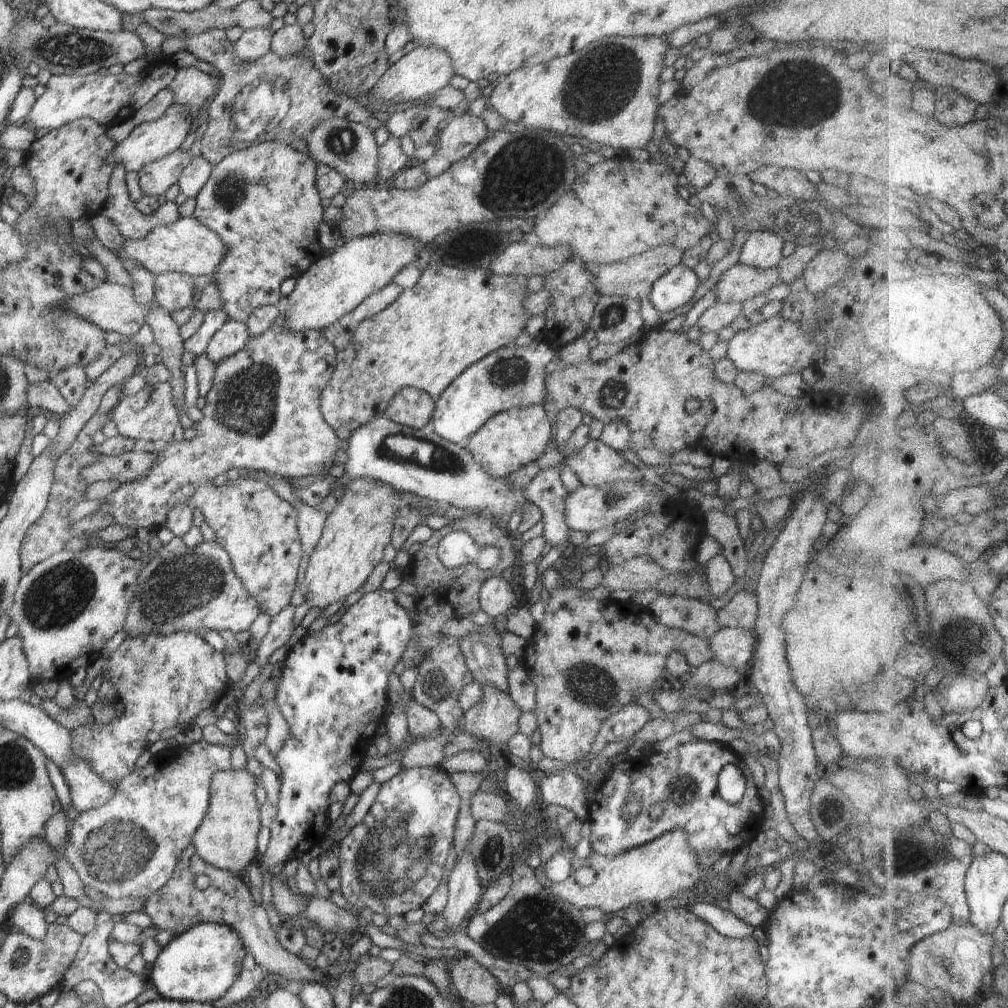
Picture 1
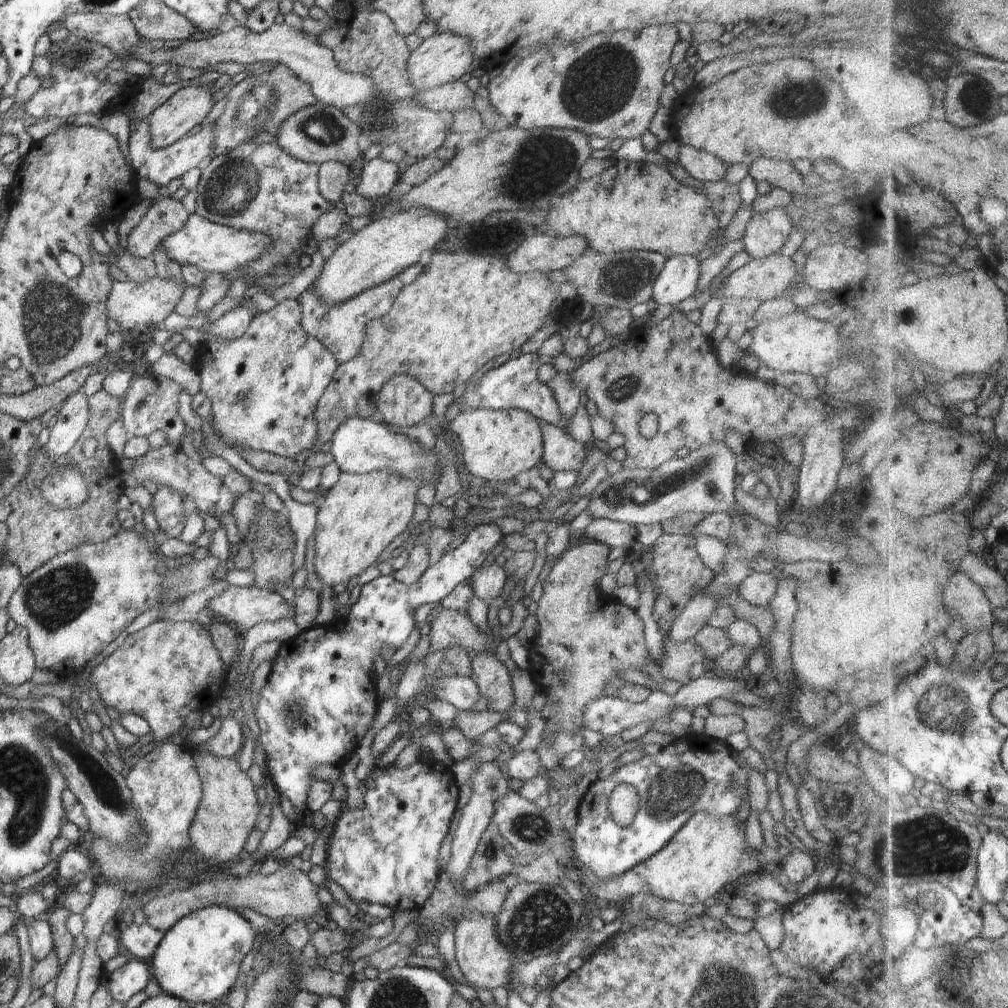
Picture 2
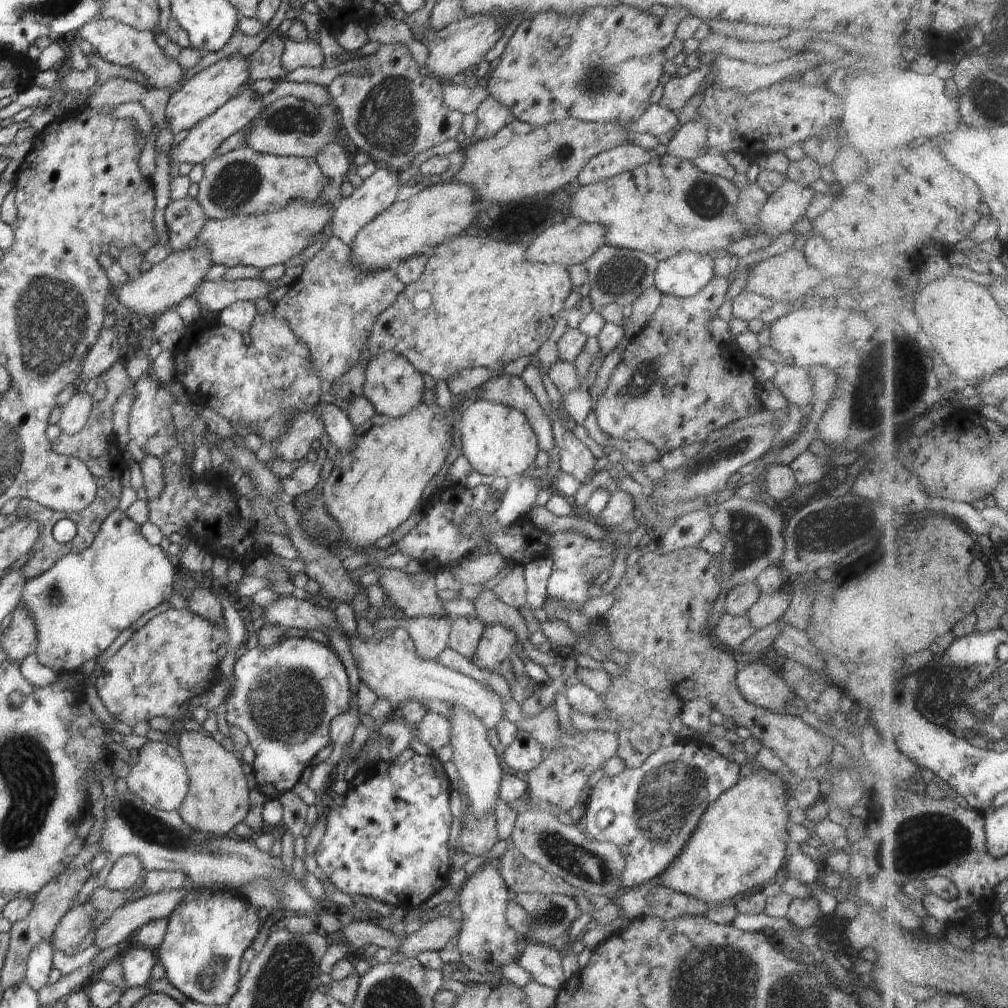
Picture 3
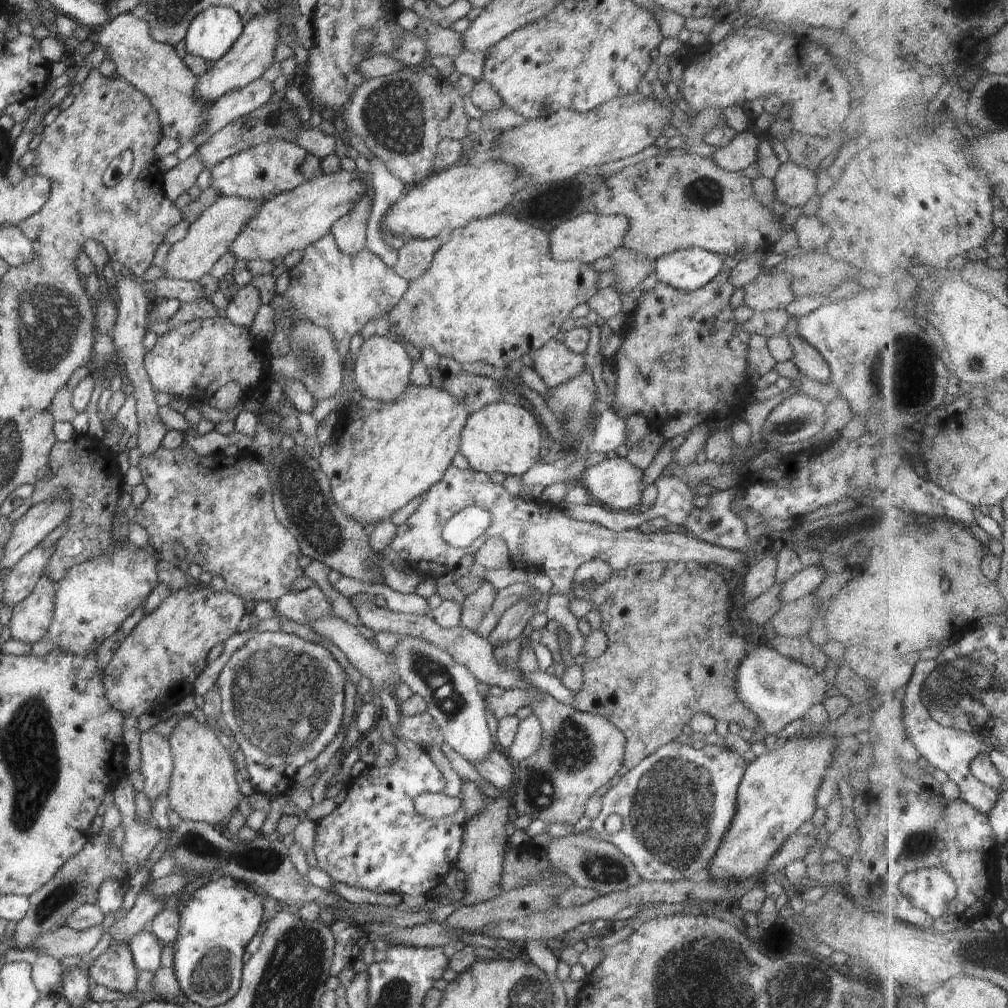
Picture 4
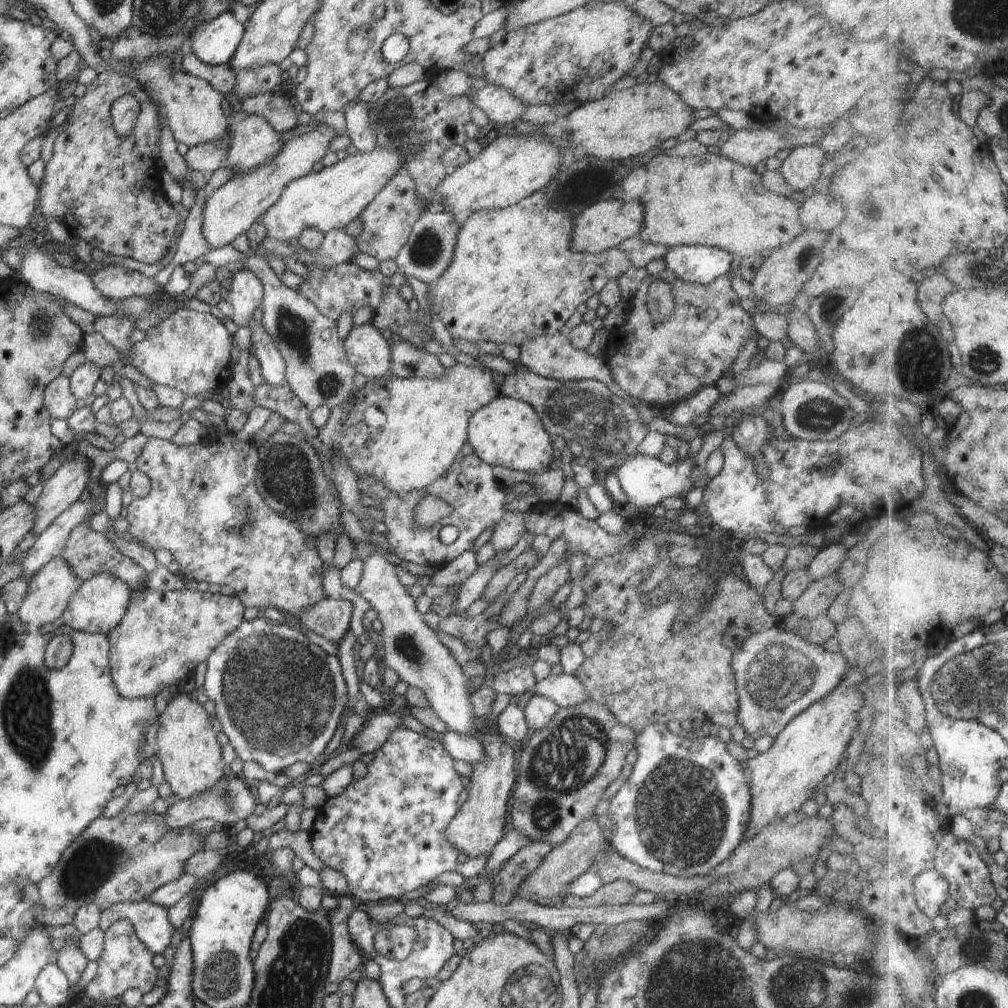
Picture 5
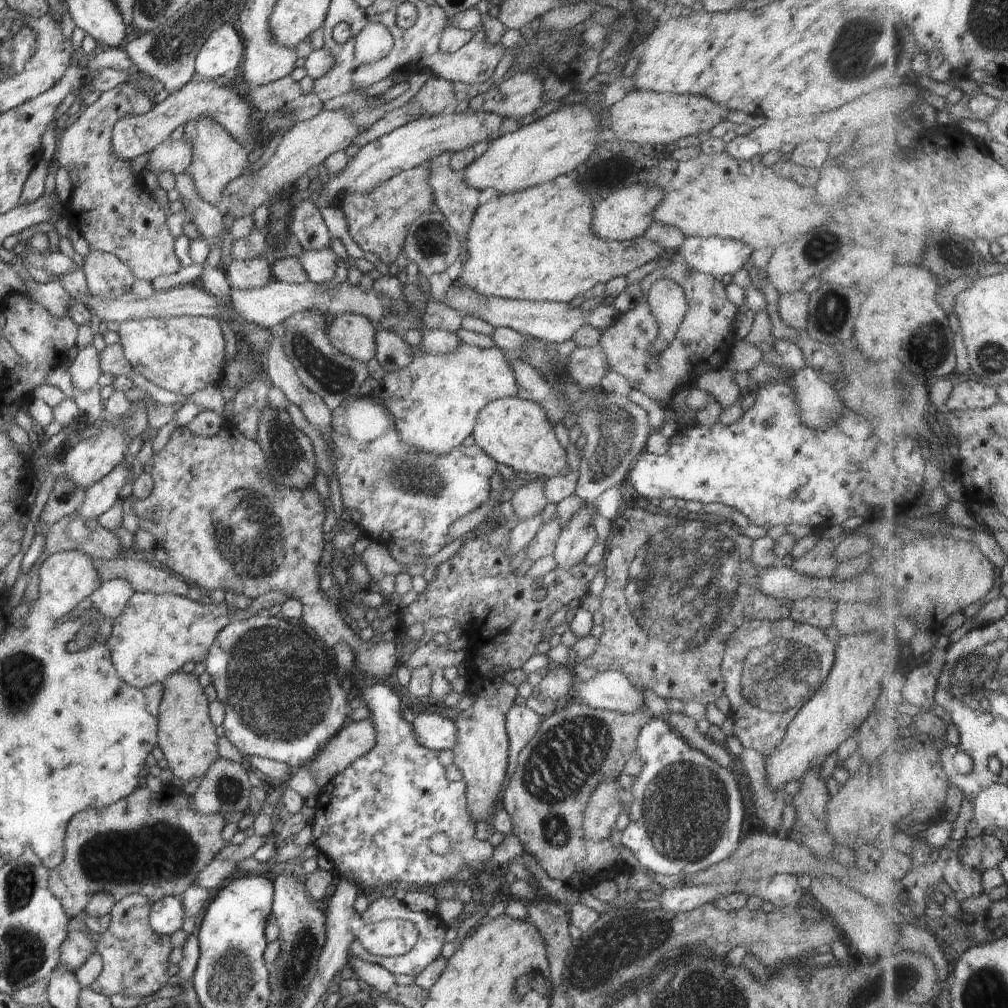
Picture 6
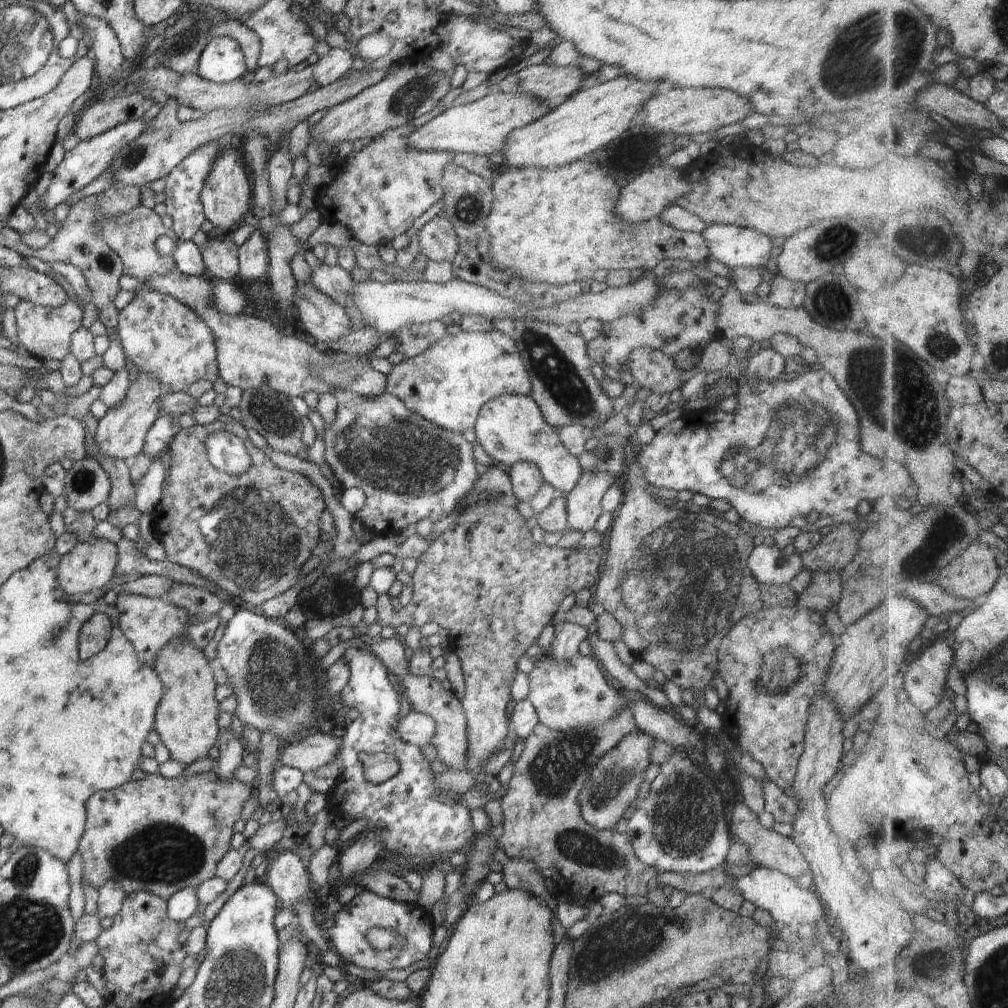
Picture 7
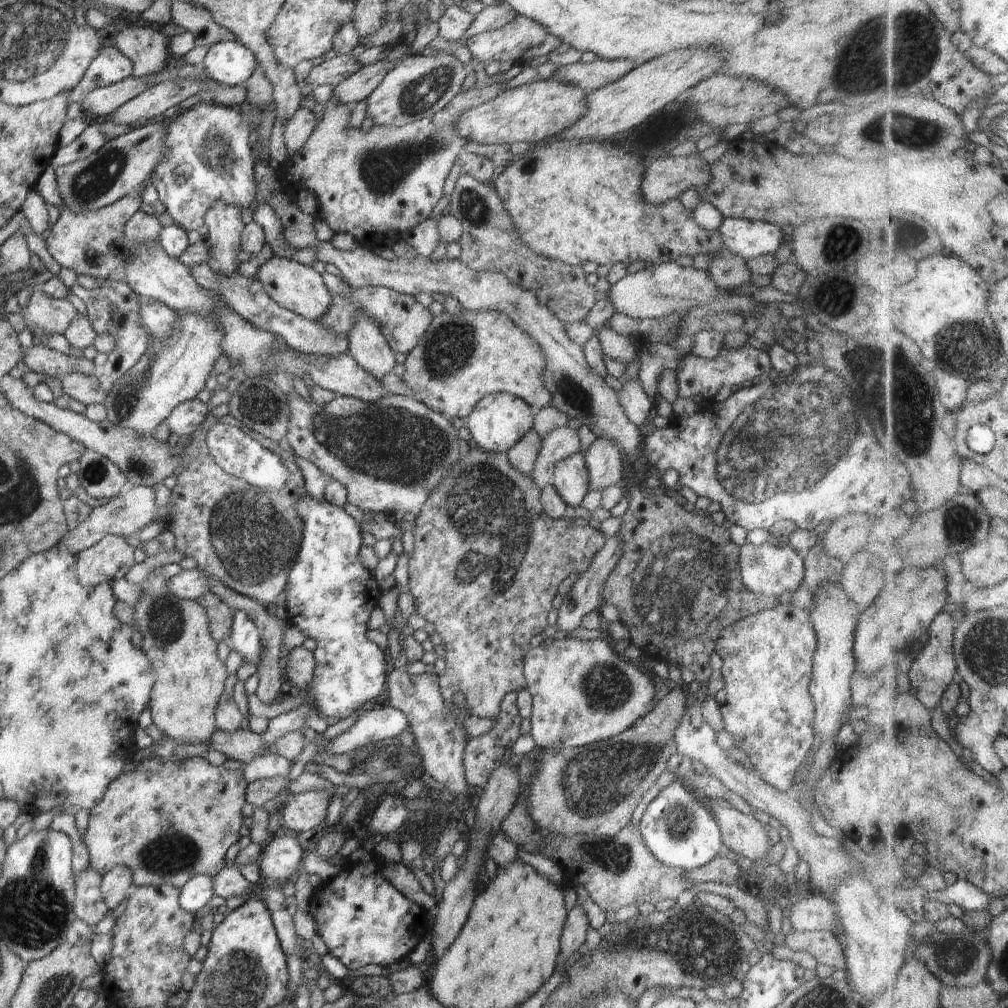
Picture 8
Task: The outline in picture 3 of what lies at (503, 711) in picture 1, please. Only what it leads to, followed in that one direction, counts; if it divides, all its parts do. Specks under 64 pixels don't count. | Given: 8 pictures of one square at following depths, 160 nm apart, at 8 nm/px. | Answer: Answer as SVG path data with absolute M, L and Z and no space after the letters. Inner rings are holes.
M500 623L485 625L472 662L480 670L495 672L501 662L514 652L517 640L515 632L506 625Z

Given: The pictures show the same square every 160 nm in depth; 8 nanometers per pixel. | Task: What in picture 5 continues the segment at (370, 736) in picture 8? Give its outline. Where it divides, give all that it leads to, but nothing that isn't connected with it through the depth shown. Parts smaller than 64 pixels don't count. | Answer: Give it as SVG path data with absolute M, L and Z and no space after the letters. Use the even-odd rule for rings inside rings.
M448 729L440 736L441 745L454 761L462 760L462 762L473 765L480 762L485 755L480 741L472 735L463 735Z

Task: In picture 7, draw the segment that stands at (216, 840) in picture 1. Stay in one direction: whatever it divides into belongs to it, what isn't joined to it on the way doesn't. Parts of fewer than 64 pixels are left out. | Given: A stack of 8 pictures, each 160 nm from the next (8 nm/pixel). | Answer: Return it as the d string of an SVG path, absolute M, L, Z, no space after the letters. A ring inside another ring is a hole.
M189 635L181 641L170 641L165 648L157 652L153 669L164 687L155 714L154 730L160 736L161 743L168 748L172 759L186 765L208 756L210 748L215 746L219 733L218 702L215 697L213 664L208 662L203 648L192 643Z

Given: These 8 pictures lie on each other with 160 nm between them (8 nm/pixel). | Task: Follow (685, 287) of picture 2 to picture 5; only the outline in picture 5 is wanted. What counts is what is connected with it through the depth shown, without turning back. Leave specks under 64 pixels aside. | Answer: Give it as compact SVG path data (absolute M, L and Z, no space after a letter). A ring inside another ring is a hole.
M680 245L672 247L663 258L665 268L674 273L680 280L705 285L718 277L731 276L732 256L727 250L706 245Z

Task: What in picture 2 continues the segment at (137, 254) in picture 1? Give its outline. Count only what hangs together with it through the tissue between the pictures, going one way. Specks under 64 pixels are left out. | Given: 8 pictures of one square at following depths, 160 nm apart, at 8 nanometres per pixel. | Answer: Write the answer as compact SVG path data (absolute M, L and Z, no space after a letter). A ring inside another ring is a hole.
M195 212L188 217L186 224L178 232L163 240L163 249L170 258L179 262L180 266L192 264L205 274L226 275L246 266L249 262L258 260L274 241L276 240L266 233L243 231L221 225Z

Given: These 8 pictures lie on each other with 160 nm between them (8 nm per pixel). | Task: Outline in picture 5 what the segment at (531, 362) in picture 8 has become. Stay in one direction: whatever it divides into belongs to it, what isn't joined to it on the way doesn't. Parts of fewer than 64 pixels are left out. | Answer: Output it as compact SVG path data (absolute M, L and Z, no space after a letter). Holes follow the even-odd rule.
M455 363L451 367L444 368L446 372L441 377L432 375L430 378L413 376L409 379L399 379L397 376L391 375L388 376L390 380L370 379L362 390L352 392L354 396L364 396L366 406L374 404L376 408L380 408L386 414L388 420L380 428L368 426L362 420L362 410L360 410L360 416L358 414L346 414L346 406L344 406L346 402L343 402L340 406L331 409L328 422L321 429L317 429L309 419L310 411L287 384L272 386L262 382L255 387L254 402L255 406L263 406L288 421L298 423L304 440L317 452L317 455L322 454L331 462L332 455L342 453L357 478L361 474L368 473L371 477L376 477L382 481L383 485L393 493L406 494L413 490L423 489L448 472L454 459L460 454L460 448L467 442L470 417L482 406L501 396L499 386L494 383L494 378L489 369L466 366L463 363Z

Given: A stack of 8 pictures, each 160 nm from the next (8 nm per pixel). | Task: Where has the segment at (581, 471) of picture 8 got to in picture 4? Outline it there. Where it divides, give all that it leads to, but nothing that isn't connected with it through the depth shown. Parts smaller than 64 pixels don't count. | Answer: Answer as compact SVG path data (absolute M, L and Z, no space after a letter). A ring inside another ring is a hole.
M497 402L473 412L461 430L461 452L469 467L489 475L499 472L506 476L523 475L541 462L541 428L533 414L514 403Z

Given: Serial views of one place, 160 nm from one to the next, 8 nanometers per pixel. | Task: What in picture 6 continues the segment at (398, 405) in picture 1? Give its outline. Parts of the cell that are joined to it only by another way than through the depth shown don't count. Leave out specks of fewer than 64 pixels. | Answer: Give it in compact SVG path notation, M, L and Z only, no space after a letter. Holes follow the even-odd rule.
M342 313L328 319L327 335L336 350L365 363L375 357L374 324L354 313Z

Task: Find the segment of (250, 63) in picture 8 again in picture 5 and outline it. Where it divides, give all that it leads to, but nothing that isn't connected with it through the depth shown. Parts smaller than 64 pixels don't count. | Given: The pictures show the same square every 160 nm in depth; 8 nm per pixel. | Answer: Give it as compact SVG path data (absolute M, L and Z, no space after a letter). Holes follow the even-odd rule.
M232 12L220 14L202 23L189 38L190 48L197 59L210 66L230 62L244 36L244 24Z

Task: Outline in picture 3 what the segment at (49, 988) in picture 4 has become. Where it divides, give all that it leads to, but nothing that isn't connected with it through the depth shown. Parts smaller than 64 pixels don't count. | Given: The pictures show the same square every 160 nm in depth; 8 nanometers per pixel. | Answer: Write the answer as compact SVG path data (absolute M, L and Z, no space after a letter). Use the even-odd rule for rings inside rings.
M51 941L41 942L30 951L25 979L36 992L56 975L53 968L53 952Z

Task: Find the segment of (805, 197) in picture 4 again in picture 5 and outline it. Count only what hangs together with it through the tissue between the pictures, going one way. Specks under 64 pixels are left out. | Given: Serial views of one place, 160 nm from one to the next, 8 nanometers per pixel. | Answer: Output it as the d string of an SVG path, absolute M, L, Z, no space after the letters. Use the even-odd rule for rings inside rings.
M818 144L796 147L782 161L779 172L792 188L805 194L812 191L816 180L823 175L825 157Z

